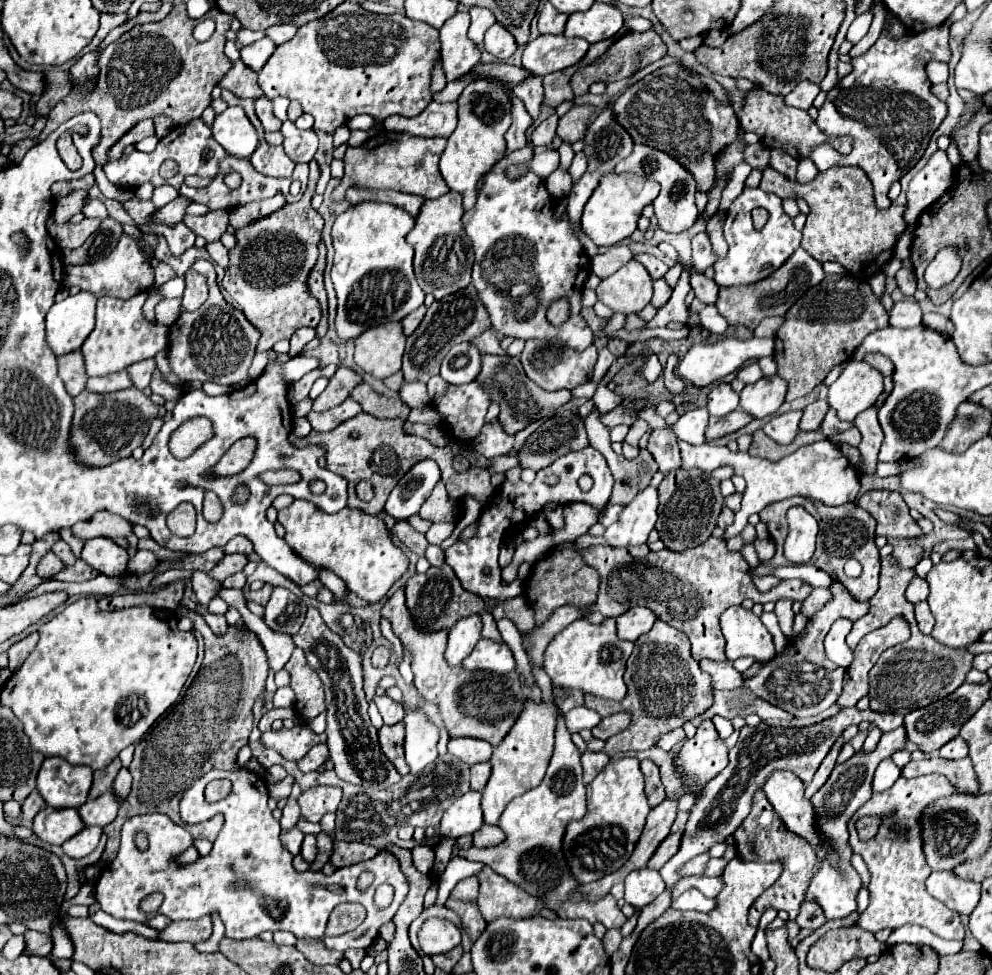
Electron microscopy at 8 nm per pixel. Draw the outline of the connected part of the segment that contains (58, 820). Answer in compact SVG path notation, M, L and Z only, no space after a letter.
M44 808L42 812L38 812L38 816L34 818L32 830L34 834L46 842L46 844L62 844L68 838L72 838L74 834L78 834L84 828L78 810L74 808L62 808L62 810L54 810L54 808Z

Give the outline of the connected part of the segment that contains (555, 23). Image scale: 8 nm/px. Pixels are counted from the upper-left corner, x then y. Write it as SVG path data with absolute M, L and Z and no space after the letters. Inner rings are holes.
M550 2L538 14L538 30L540 34L562 34L566 24L566 14L558 12Z

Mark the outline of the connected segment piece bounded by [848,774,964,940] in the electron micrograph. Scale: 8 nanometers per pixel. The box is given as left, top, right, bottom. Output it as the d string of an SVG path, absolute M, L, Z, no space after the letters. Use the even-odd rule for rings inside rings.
M928 774L920 778L898 778L892 788L884 792L872 794L872 798L854 814L856 818L878 814L882 816L882 824L878 828L878 834L866 842L858 838L856 826L850 822L850 844L856 854L860 854L870 870L870 904L860 914L858 926L868 932L878 932L882 928L900 928L904 924L918 924L928 928L932 934L944 938L944 940L962 940L964 938L964 926L960 922L960 916L946 908L942 902L934 900L926 892L926 878L930 876L930 866L926 864L924 852L922 852L922 812L930 806L930 802L938 798L946 798L950 794L958 794L958 788L954 788L944 776Z

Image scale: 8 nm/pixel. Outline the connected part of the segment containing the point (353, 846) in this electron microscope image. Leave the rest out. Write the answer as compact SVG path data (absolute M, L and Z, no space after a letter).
M334 840L334 852L330 856L330 864L334 868L342 868L360 860L374 858L378 850L374 846L368 846L365 842L346 842Z

